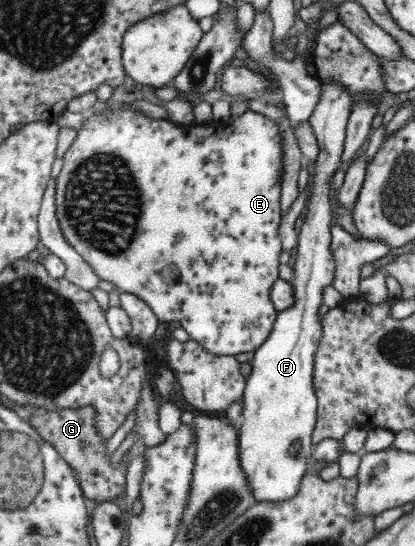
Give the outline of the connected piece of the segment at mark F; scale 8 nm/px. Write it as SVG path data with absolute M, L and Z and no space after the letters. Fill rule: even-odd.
M322 82L321 97L308 118L308 122L315 132L318 144L320 145L319 157L315 160L316 166L313 168L313 180L309 182L312 187L312 196L307 206L304 226L299 231L299 243L295 262L291 269L291 283L295 290L295 302L290 308L279 311L279 319L272 334L267 338L267 342L255 351L251 361L252 370L247 376L247 386L244 393L244 421L239 432L240 464L252 487L257 502L262 501L283 501L293 499L299 494L303 478L308 463L314 461L315 441L313 434L319 419L319 397L315 391L315 358L316 353L323 339L323 322L320 321L320 304L324 302L324 291L327 286L332 286L336 278L336 260L332 254L332 233L333 222L336 219L332 212L332 202L330 202L330 192L334 184L334 175L338 162L342 158L343 147L346 146L346 130L348 114L352 106L351 94L338 82Z

